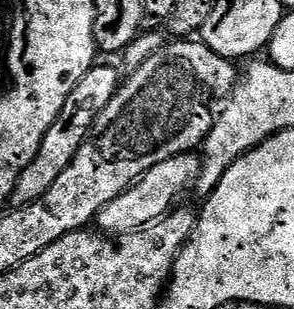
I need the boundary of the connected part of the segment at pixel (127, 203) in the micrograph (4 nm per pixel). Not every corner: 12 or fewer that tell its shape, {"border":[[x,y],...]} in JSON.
{"border":[[201,155],[154,164],[96,213],[109,236],[159,222],[191,191]]}

